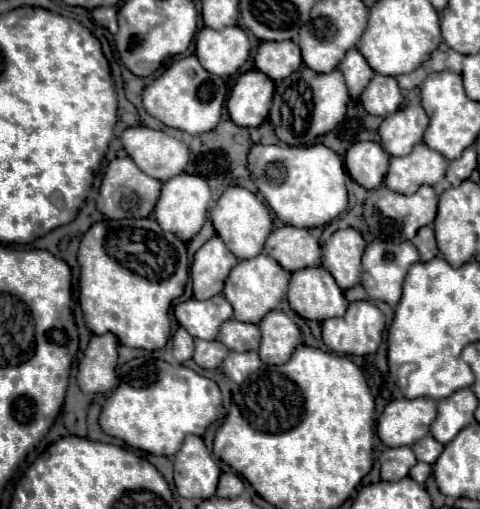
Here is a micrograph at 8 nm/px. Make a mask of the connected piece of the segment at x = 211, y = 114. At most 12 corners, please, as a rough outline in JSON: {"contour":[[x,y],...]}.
{"contour":[[195,55],[143,91],[143,107],[199,135],[215,129],[227,89]]}

